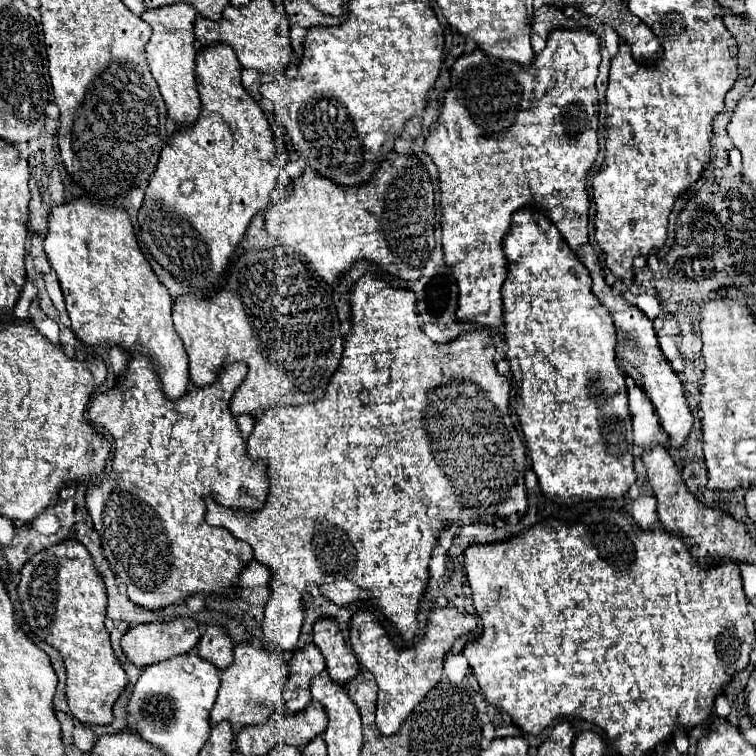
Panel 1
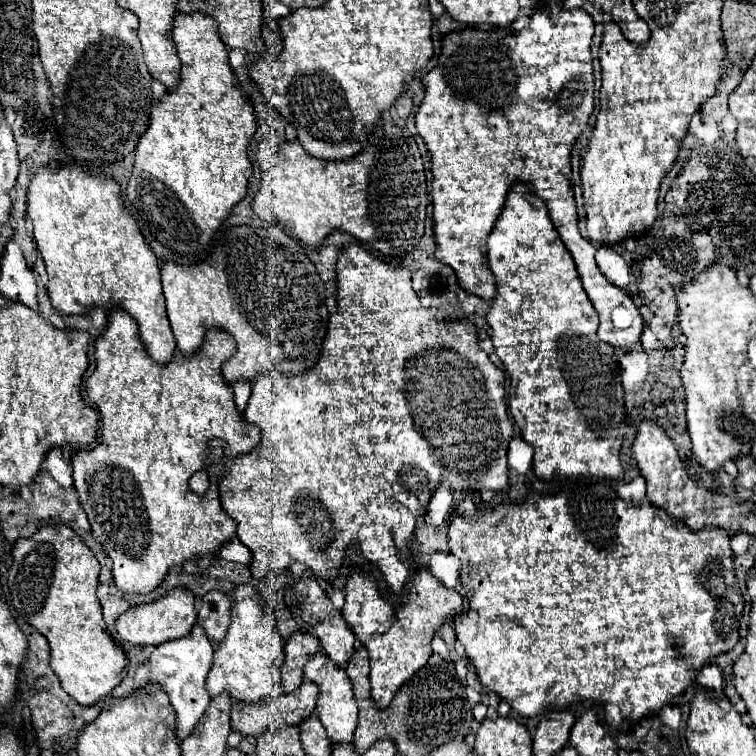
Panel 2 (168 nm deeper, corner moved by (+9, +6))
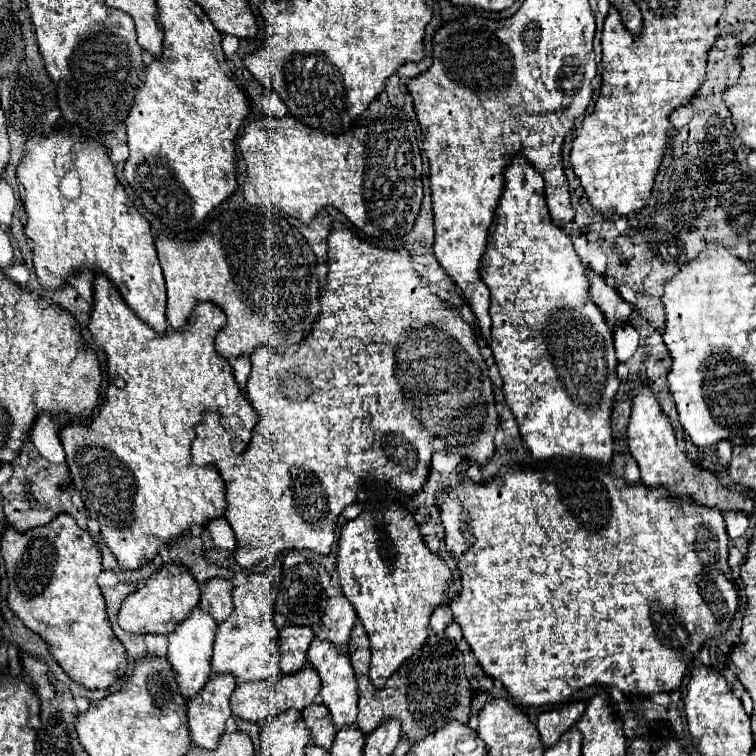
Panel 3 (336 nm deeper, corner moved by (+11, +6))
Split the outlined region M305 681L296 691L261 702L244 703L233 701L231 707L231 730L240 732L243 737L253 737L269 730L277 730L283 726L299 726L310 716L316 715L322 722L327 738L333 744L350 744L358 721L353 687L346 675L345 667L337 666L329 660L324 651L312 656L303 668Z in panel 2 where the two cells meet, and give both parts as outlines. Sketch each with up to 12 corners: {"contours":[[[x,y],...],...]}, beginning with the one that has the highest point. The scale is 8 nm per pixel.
{"contours":[[[320,651],[306,662],[314,715],[333,744],[350,744],[358,707],[345,667]],[[318,686],[254,704],[234,700],[231,730],[257,736],[314,715]]]}

